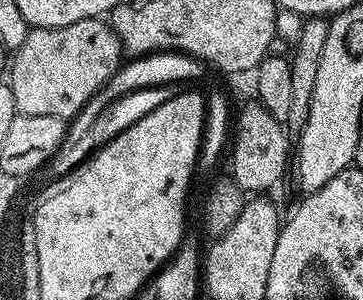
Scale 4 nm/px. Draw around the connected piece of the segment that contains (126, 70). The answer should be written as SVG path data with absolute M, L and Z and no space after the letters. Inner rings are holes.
M156 51L149 55L138 56L128 60L125 64L122 64L118 68L112 77L105 83L105 87L102 90L96 92L93 95L91 101L84 106L80 114L74 116L70 125L68 126L65 140L61 143L60 149L48 160L43 168L43 175L49 178L49 181L54 180L59 173L57 168L65 167L61 169L70 168L73 164L73 154L84 148L84 145L88 142L90 130L95 124L97 117L99 117L108 105L114 100L125 96L133 90L139 90L147 87L160 87L160 85L179 85L181 81L187 81L189 79L199 78L204 71L207 71L206 66L200 60L193 56L185 55L176 51Z

